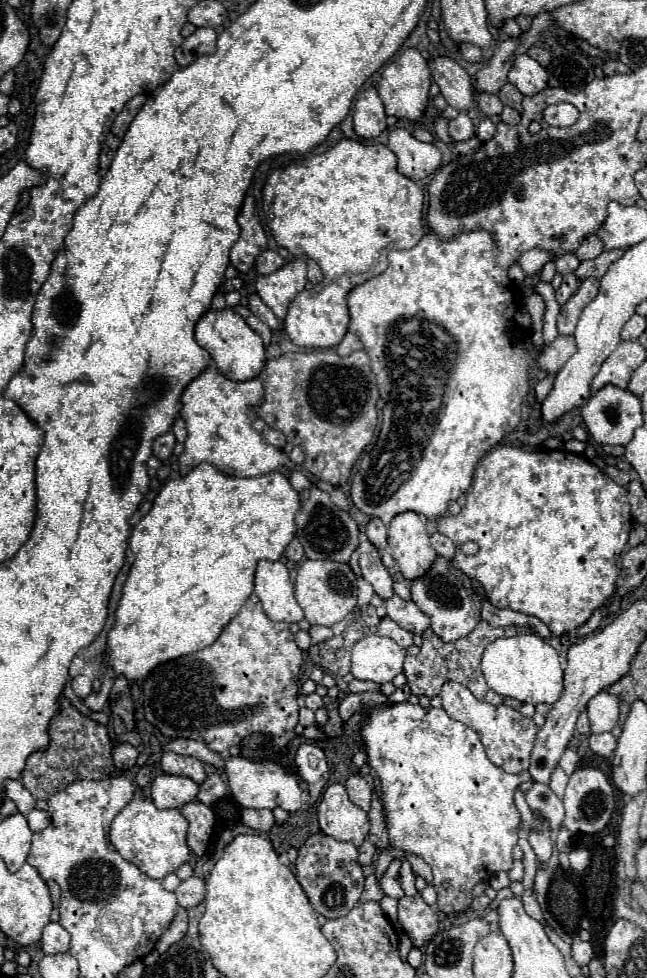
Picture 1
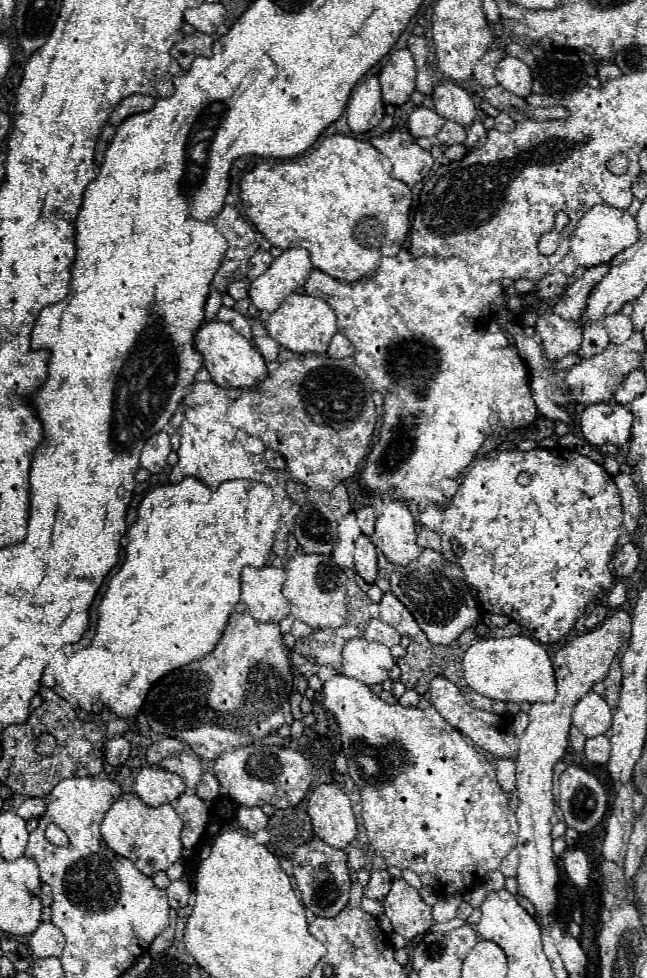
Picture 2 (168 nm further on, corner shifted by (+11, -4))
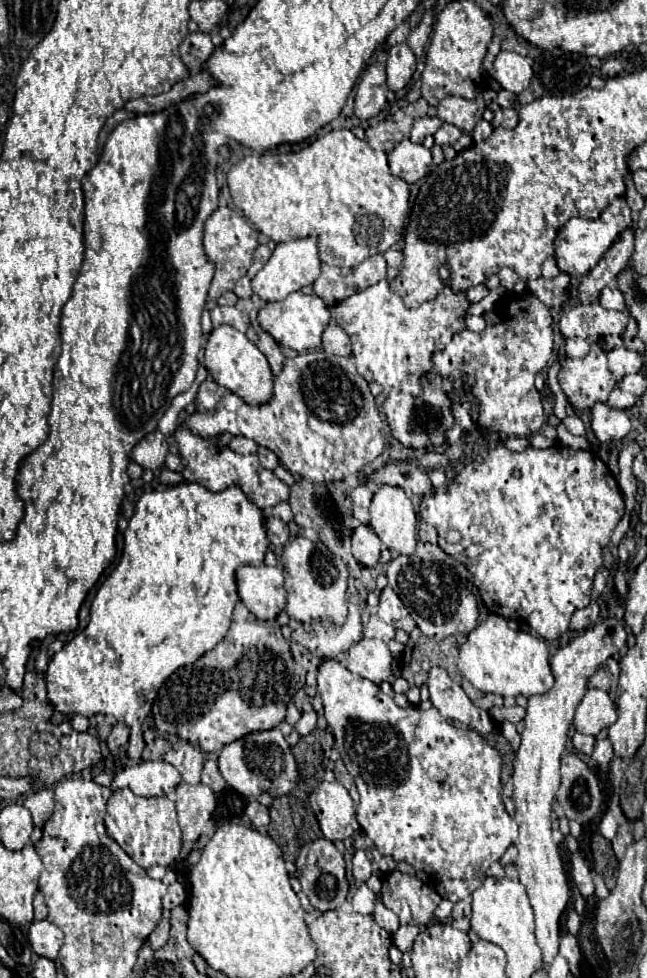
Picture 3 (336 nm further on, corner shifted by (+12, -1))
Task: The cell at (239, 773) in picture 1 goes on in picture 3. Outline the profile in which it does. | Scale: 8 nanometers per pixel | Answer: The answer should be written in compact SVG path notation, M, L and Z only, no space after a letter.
M280 728L252 732L240 740L234 740L232 744L226 744L218 754L218 768L224 780L246 798L256 798L260 792L268 792L270 796L284 796L294 788L298 778L294 756Z

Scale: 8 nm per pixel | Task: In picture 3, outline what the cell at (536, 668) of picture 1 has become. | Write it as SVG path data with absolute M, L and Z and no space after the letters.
M490 614L482 620L460 646L458 670L468 678L480 692L492 692L500 696L536 696L552 688L554 676L550 672L550 652L544 638L512 630L502 616Z

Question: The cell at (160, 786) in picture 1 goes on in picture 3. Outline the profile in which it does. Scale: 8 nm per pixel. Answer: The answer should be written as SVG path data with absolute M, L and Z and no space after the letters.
M140 762L126 766L114 775L110 785L112 791L128 787L138 796L166 796L180 784L180 772L164 762Z

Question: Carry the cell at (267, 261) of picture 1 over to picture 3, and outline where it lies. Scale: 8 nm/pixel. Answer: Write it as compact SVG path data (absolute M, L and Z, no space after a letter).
M258 246L256 248L256 252L254 252L254 260L252 260L252 266L248 268L248 276L250 278L254 278L256 274L258 274L258 270L262 270L262 266L268 262L268 258L270 258L270 250L268 250L268 246Z

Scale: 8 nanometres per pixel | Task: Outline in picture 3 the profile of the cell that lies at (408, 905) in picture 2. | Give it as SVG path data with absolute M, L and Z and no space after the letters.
M392 870L384 878L382 894L380 896L382 896L384 906L390 908L400 918L400 924L416 924L416 926L422 926L422 924L426 924L426 922L430 922L434 918L434 910L438 906L436 898L440 898L428 884L424 884L416 876L402 874L400 870Z

